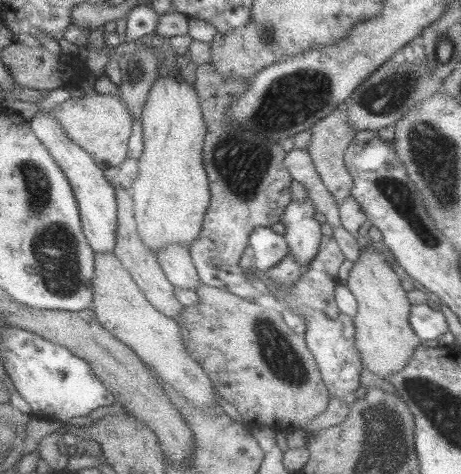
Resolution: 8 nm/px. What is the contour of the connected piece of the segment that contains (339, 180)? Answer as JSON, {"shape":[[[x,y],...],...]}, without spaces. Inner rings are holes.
{"shape":[[[340,103],[340,106],[332,111],[332,114],[322,118],[320,122],[316,122],[312,126],[311,132],[312,140],[310,140],[307,152],[312,158],[316,167],[316,173],[320,175],[322,183],[326,185],[326,189],[333,196],[336,204],[340,205],[351,196],[354,189],[352,176],[348,173],[347,166],[345,165],[345,153],[358,132],[348,122],[348,106],[346,103]]]}

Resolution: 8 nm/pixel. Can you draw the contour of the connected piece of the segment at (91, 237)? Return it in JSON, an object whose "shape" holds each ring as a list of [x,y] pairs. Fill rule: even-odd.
{"shape":[[[57,88],[48,91],[43,99],[37,103],[38,113],[29,122],[34,135],[38,141],[44,144],[44,147],[54,159],[54,162],[60,167],[62,173],[66,175],[68,183],[72,186],[74,196],[78,201],[78,208],[80,211],[82,228],[86,235],[88,245],[95,254],[110,254],[114,252],[116,246],[116,233],[117,233],[117,198],[116,190],[111,186],[111,183],[106,179],[104,170],[97,165],[92,159],[90,154],[86,153],[78,144],[74,144],[62,126],[58,124],[58,120],[52,118],[50,109],[58,107],[65,100],[70,98],[69,88]]]}

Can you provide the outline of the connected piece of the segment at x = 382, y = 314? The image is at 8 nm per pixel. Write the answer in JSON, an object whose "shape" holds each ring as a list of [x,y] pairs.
{"shape":[[[371,245],[362,247],[361,250],[362,254],[358,262],[353,264],[346,282],[358,303],[358,310],[353,318],[356,346],[363,366],[370,369],[375,377],[389,382],[389,376],[407,365],[414,349],[423,340],[416,336],[411,327],[409,316],[412,302],[407,297],[408,291],[402,286],[393,265]]]}

